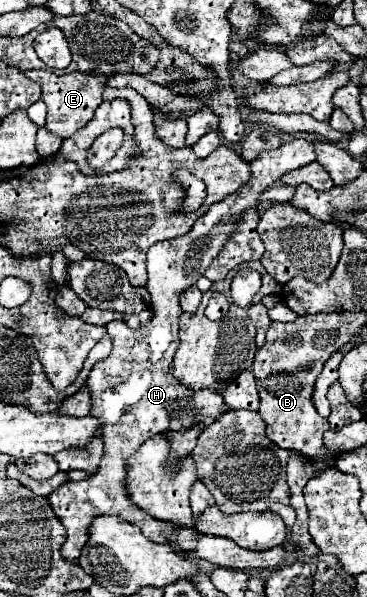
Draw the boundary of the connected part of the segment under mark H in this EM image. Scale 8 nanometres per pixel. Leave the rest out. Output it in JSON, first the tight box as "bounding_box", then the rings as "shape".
{"bounding_box":[48,140,316,562],"shape":[[[292,140],[282,144],[276,150],[268,150],[262,152],[252,164],[250,164],[250,180],[238,188],[234,194],[226,196],[224,200],[220,200],[218,204],[212,204],[210,210],[200,216],[194,224],[194,228],[186,234],[180,236],[178,240],[164,240],[154,244],[148,250],[148,290],[152,296],[152,308],[154,308],[154,318],[144,324],[142,328],[132,330],[126,322],[110,322],[108,334],[114,342],[112,354],[98,362],[90,376],[88,376],[88,386],[92,388],[92,416],[96,416],[98,420],[102,420],[102,440],[104,440],[104,458],[100,462],[100,472],[96,472],[94,476],[88,476],[88,480],[80,480],[80,482],[66,482],[60,488],[56,488],[50,496],[48,502],[56,514],[56,518],[64,524],[66,528],[66,542],[62,544],[62,558],[68,562],[78,562],[80,552],[84,548],[84,544],[88,542],[88,534],[90,534],[90,526],[92,526],[92,518],[102,516],[102,514],[110,514],[110,516],[118,516],[120,520],[126,520],[134,526],[138,526],[142,530],[142,534],[154,542],[160,544],[168,544],[166,536],[170,532],[174,532],[174,528],[178,528],[176,524],[166,524],[166,522],[158,522],[152,516],[148,516],[146,512],[142,512],[140,508],[134,508],[134,504],[130,504],[128,496],[126,496],[126,486],[124,486],[124,476],[126,476],[126,460],[128,456],[132,456],[140,444],[144,444],[144,440],[148,440],[150,436],[156,434],[164,434],[170,430],[184,430],[184,428],[192,428],[192,426],[202,426],[208,428],[214,420],[218,420],[218,416],[222,416],[222,412],[226,410],[226,404],[222,400],[222,396],[218,392],[190,392],[188,388],[182,388],[182,384],[178,384],[178,380],[174,380],[174,376],[170,376],[170,360],[174,358],[174,352],[178,348],[178,316],[182,314],[182,308],[178,304],[178,296],[196,284],[196,280],[206,272],[206,268],[212,264],[214,256],[218,256],[216,252],[222,250],[222,244],[226,242],[226,236],[230,234],[230,224],[234,224],[234,216],[238,216],[238,212],[244,212],[250,206],[256,206],[258,196],[270,188],[272,184],[276,184],[286,172],[292,172],[296,168],[302,168],[310,162],[316,160],[314,154],[314,146],[306,140]]]}

